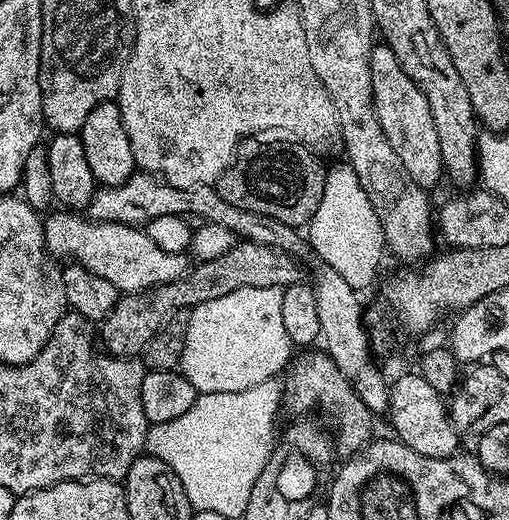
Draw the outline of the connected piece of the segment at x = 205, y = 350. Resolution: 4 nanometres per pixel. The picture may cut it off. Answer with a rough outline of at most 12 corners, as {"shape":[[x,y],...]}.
{"shape":[[281,289],[188,312],[178,368],[197,393],[250,390],[289,367]]}

